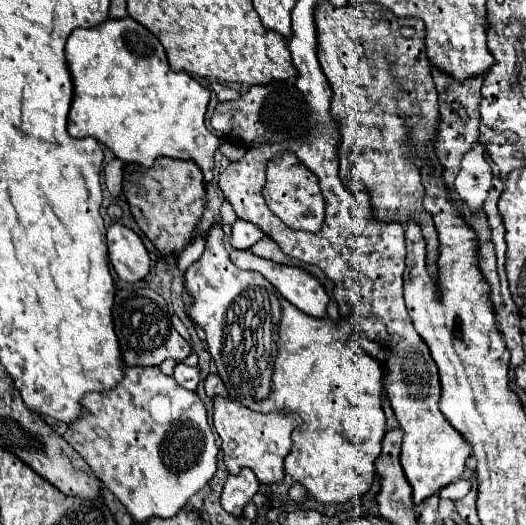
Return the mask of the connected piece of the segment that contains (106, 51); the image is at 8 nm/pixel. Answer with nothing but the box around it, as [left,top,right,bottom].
[66,17,224,183]

